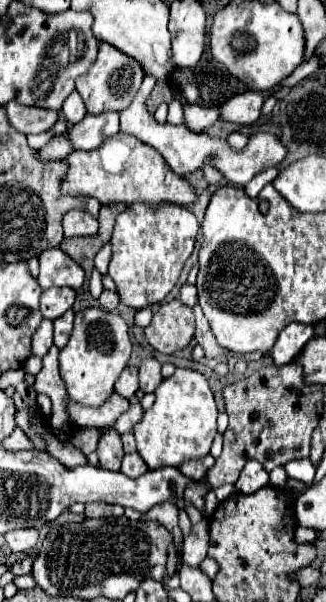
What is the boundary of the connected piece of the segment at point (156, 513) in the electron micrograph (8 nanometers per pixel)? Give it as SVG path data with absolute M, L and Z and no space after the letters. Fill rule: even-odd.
M164 503L164 505L152 507L152 509L144 515L144 519L156 519L156 521L160 521L160 523L174 535L174 539L178 539L178 549L180 549L180 553L182 553L182 539L184 539L184 535L182 535L180 527L178 527L178 507L176 507L176 505Z

